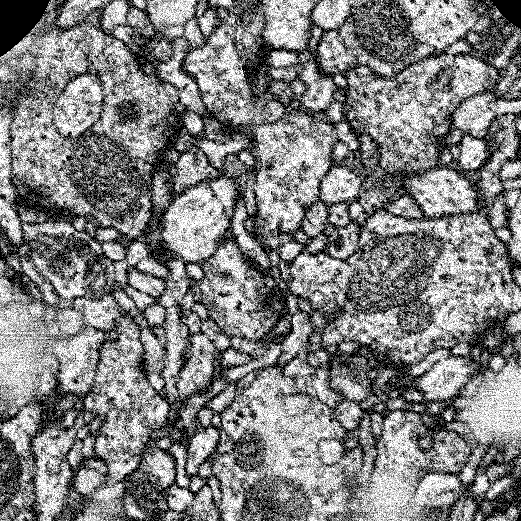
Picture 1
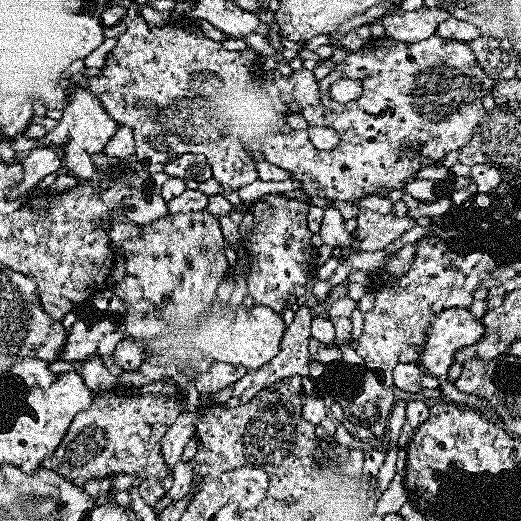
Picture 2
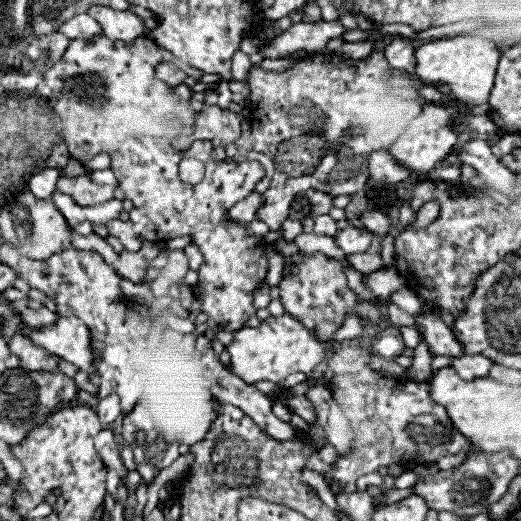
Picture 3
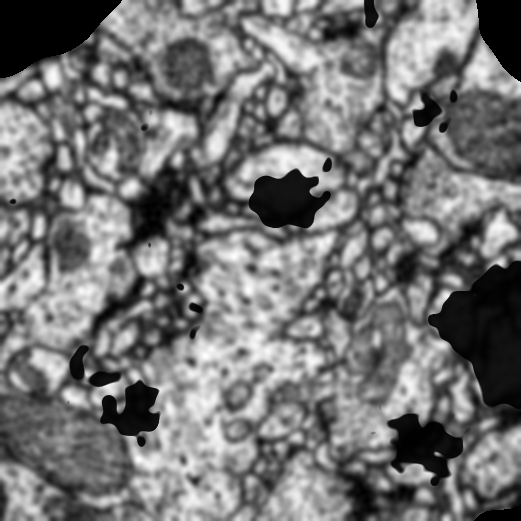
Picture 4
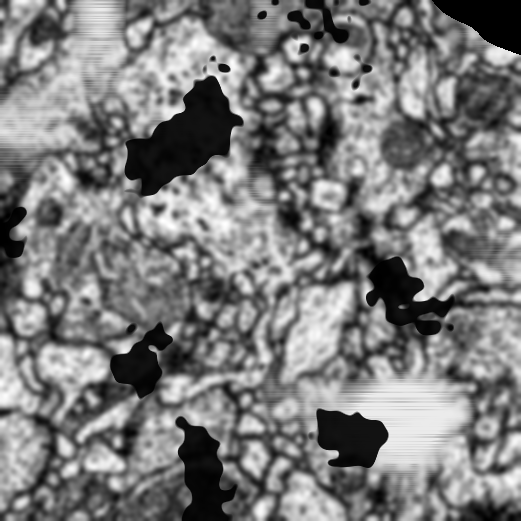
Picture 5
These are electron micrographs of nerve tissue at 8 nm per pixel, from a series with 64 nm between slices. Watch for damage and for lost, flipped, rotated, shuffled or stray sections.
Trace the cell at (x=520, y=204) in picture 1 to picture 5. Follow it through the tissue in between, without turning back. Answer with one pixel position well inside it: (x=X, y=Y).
(x=0, y=385)

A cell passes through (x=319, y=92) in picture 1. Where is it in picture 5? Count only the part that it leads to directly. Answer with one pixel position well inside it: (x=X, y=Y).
(x=254, y=459)

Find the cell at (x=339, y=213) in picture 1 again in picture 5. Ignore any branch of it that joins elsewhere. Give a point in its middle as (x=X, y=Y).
(x=227, y=318)

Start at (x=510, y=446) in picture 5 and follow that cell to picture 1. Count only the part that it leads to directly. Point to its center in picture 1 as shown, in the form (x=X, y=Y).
(x=113, y=14)

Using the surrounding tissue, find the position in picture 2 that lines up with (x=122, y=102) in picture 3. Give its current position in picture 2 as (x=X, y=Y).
(x=404, y=102)

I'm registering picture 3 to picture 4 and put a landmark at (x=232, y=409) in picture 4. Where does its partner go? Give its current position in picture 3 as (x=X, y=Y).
(x=186, y=163)

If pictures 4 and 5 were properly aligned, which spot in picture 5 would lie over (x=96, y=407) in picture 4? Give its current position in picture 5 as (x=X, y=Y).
(x=274, y=49)

